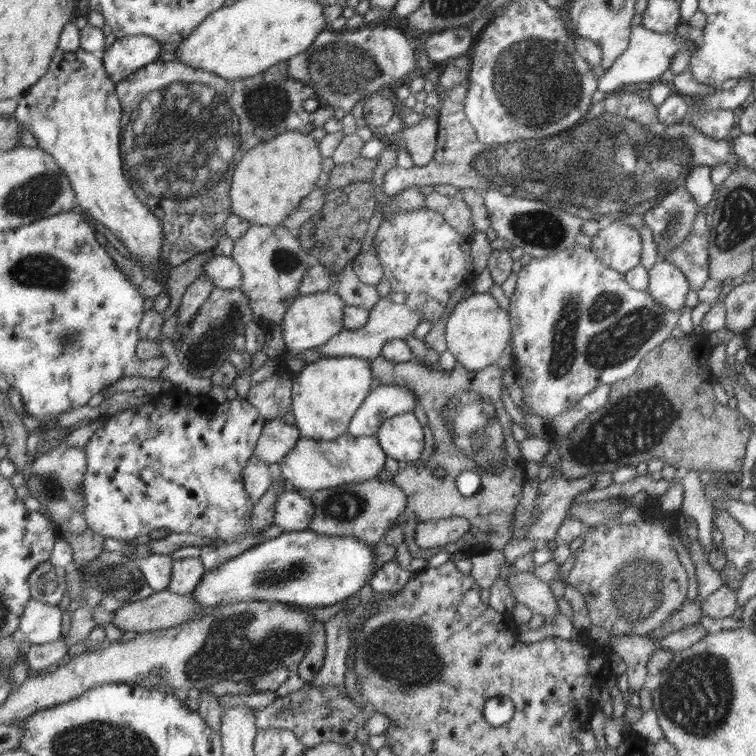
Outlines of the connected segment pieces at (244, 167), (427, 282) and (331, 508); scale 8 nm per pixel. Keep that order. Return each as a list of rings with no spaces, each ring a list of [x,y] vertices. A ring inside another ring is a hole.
[[[297,130],[284,131],[270,140],[257,144],[244,153],[234,169],[229,192],[233,212],[251,225],[281,226],[284,219],[298,208],[300,201],[315,189],[316,181],[323,173],[321,171],[322,159],[319,141],[314,140],[310,134]]]
[[[424,208],[406,211],[403,214],[394,213],[384,219],[374,236],[372,247],[382,265],[383,278],[391,284],[391,290],[406,294],[405,303],[421,312],[421,321],[432,320],[436,323],[444,314],[452,292],[458,290],[460,285],[467,281],[465,276],[467,276],[467,268],[472,260],[471,245],[471,235],[462,236],[444,220],[439,212]]]
[[[378,478],[326,488],[311,492],[307,496],[314,508],[314,517],[311,517],[308,530],[319,535],[353,536],[369,546],[383,540],[390,527],[398,525],[398,517],[404,513],[406,507],[404,492],[391,481],[384,482]]]

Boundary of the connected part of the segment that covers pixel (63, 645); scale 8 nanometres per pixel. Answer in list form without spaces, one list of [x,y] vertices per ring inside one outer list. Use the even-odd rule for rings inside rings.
[[[67,637],[46,644],[31,645],[25,656],[30,673],[41,674],[57,667],[62,658],[68,654],[71,645],[67,642]]]

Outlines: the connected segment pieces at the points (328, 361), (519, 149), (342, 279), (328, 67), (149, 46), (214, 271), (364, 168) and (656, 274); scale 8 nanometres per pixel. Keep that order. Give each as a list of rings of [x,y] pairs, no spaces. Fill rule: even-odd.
[[[324,357],[305,364],[294,376],[292,410],[302,438],[332,441],[347,433],[351,418],[371,391],[371,361],[360,357]]]
[[[466,81],[452,88],[440,89],[442,108],[436,114],[438,136],[434,158],[424,166],[414,165],[407,171],[396,166],[385,172],[381,191],[394,196],[409,186],[452,184],[457,189],[498,191],[502,194],[537,199],[555,209],[572,212],[584,218],[608,217],[621,221],[628,214],[643,215],[647,210],[678,186],[685,186],[688,174],[695,166],[716,166],[728,163],[734,170],[741,166],[740,159],[731,149],[730,140],[722,141],[709,137],[688,122],[663,125],[657,118],[657,109],[649,98],[649,90],[639,91],[621,88],[594,104],[579,123],[571,129],[552,136],[536,137],[507,144],[487,145],[477,139],[473,126],[464,113],[464,102],[468,94]]]
[[[353,260],[342,270],[342,274],[337,276],[338,287],[335,291],[344,301],[345,306],[354,305],[372,310],[381,296],[375,285],[364,284],[355,274],[352,266]]]
[[[364,26],[364,28],[358,32],[355,32],[352,29],[350,30],[347,29],[341,32],[329,29],[324,32],[320,32],[315,42],[310,47],[305,49],[304,52],[301,52],[300,54],[297,54],[296,56],[290,58],[290,60],[287,61],[287,65],[288,65],[288,74],[294,80],[303,82],[307,87],[313,88],[315,90],[314,91],[315,94],[317,96],[320,96],[320,98],[324,98],[327,104],[330,104],[330,106],[334,108],[342,109],[345,113],[351,113],[354,106],[360,100],[365,100],[369,98],[373,94],[378,93],[381,89],[387,88],[389,90],[395,91],[396,88],[400,87],[403,84],[403,79],[406,78],[406,76],[410,76],[412,72],[416,72],[416,70],[418,70],[418,67],[422,69],[418,65],[416,48],[414,47],[414,44],[408,42],[408,35],[405,32],[390,27],[374,27],[374,26],[373,27],[366,26],[366,28]]]
[[[135,35],[116,39],[102,56],[104,70],[112,82],[120,82],[126,76],[147,64],[158,60],[160,43],[152,37]]]
[[[213,254],[204,264],[203,273],[215,287],[230,290],[241,284],[241,268],[231,256]]]
[[[362,155],[349,163],[335,165],[329,172],[325,194],[347,184],[372,180],[376,165],[377,159],[364,158]]]
[[[658,259],[649,271],[646,291],[658,304],[676,312],[685,306],[690,289],[684,273],[674,263]]]

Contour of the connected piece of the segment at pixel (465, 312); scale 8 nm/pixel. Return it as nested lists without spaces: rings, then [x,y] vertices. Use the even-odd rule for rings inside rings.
[[[474,293],[466,299],[462,299],[450,312],[446,324],[447,349],[455,356],[458,363],[469,371],[478,371],[490,365],[496,365],[502,358],[506,346],[511,339],[511,320],[506,309],[498,305],[498,301],[490,293]]]

